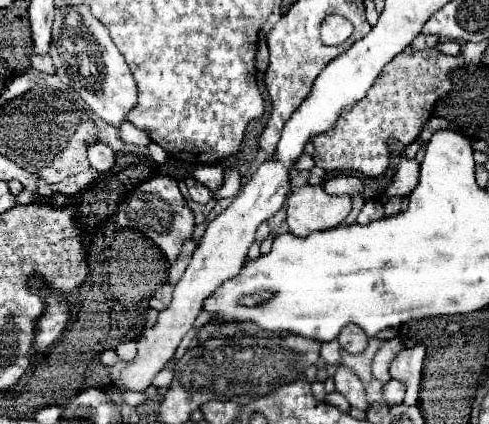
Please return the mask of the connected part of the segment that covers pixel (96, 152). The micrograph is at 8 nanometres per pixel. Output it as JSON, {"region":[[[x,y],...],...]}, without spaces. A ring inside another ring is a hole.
{"region":[[[96,142],[94,146],[88,148],[88,158],[90,158],[90,166],[94,170],[108,172],[116,162],[116,152],[110,146],[106,146],[102,142]]]}

